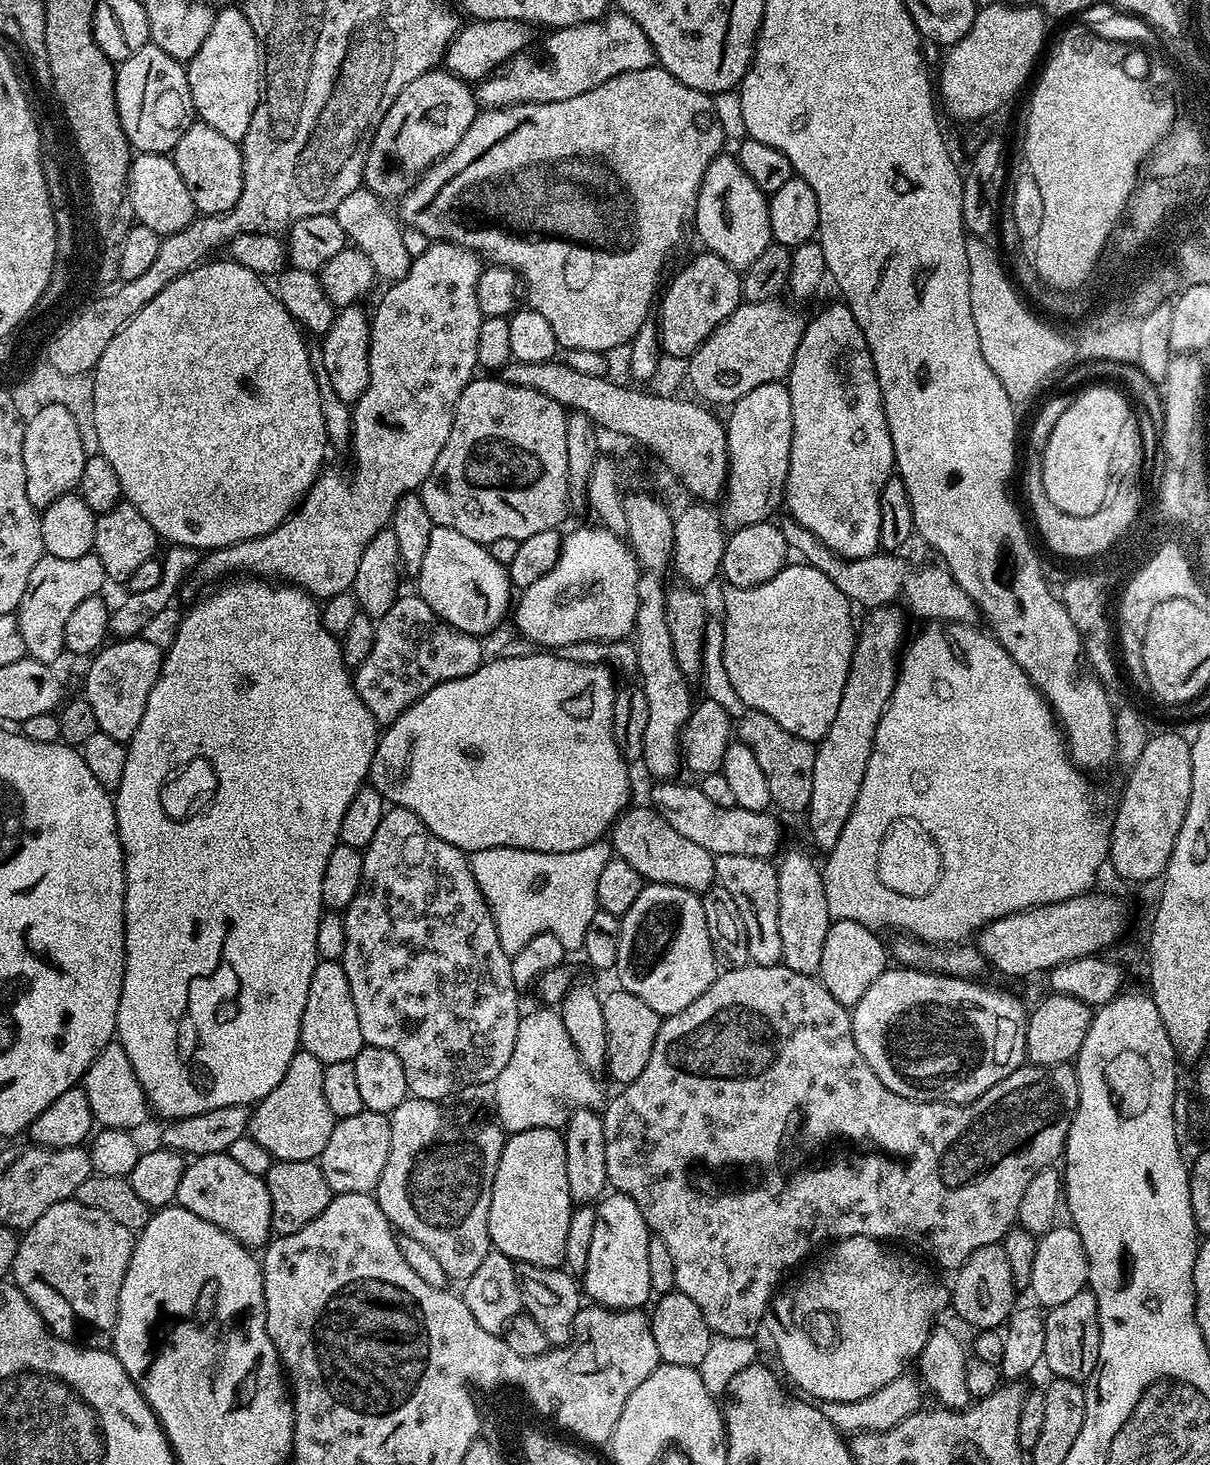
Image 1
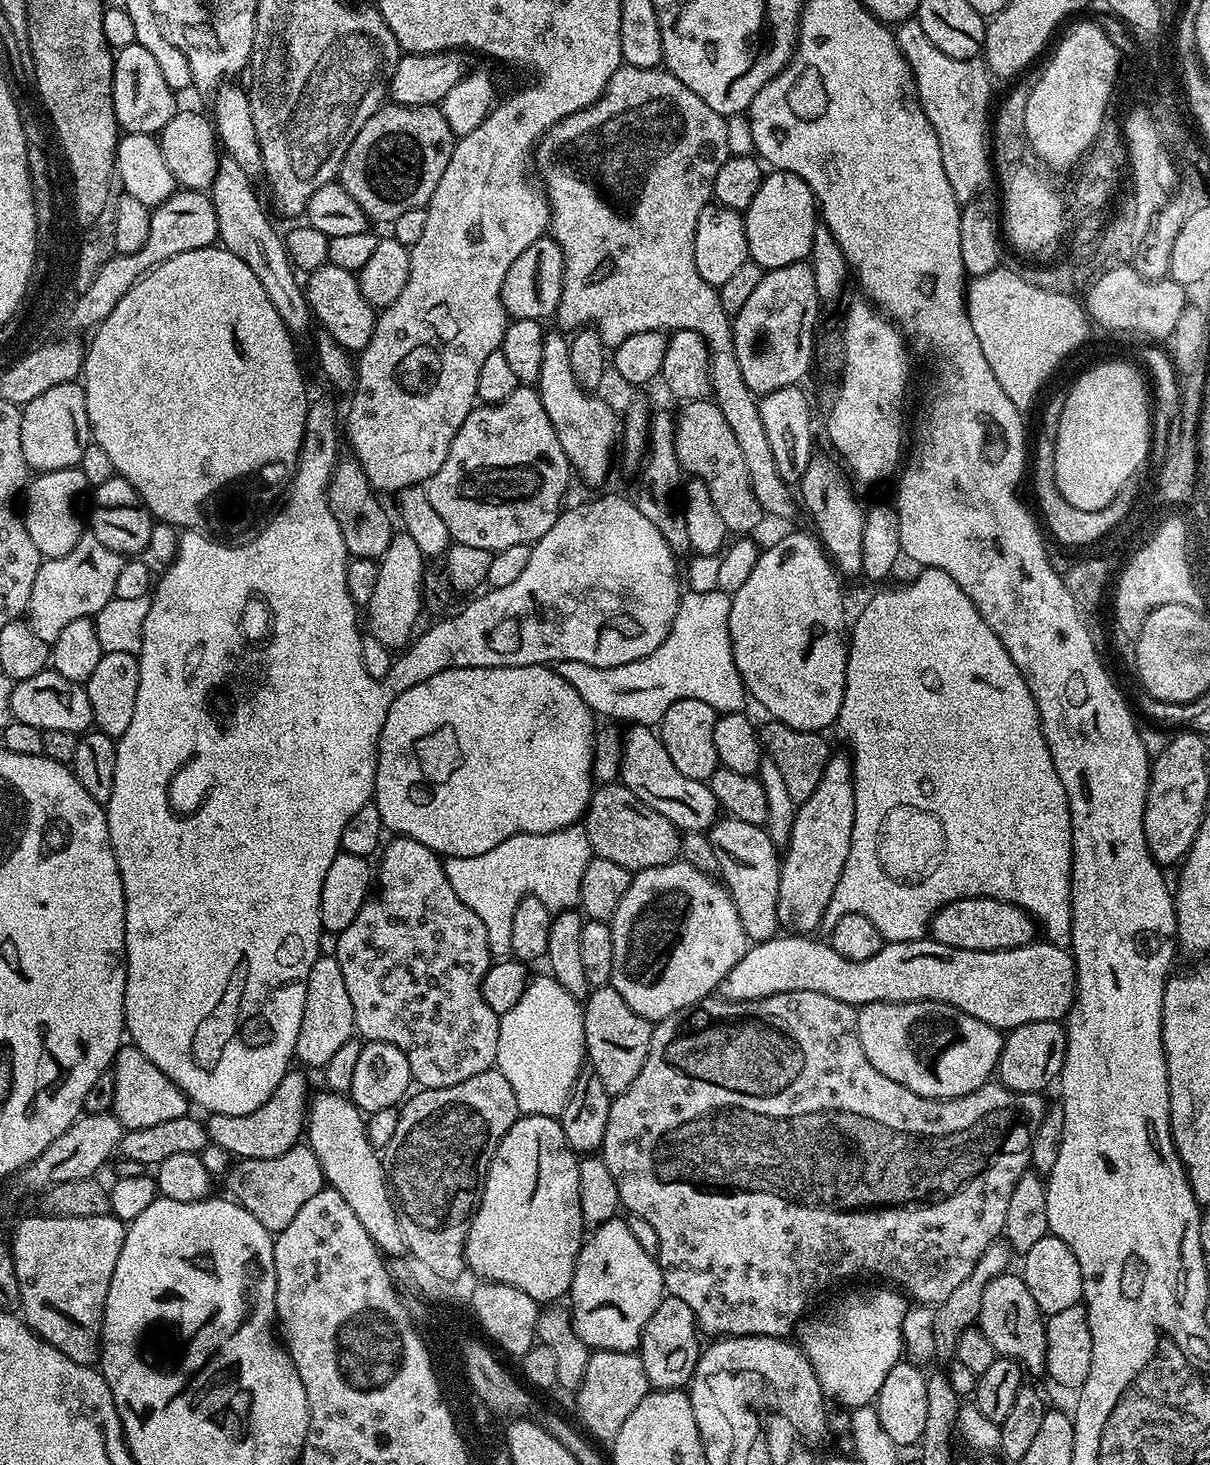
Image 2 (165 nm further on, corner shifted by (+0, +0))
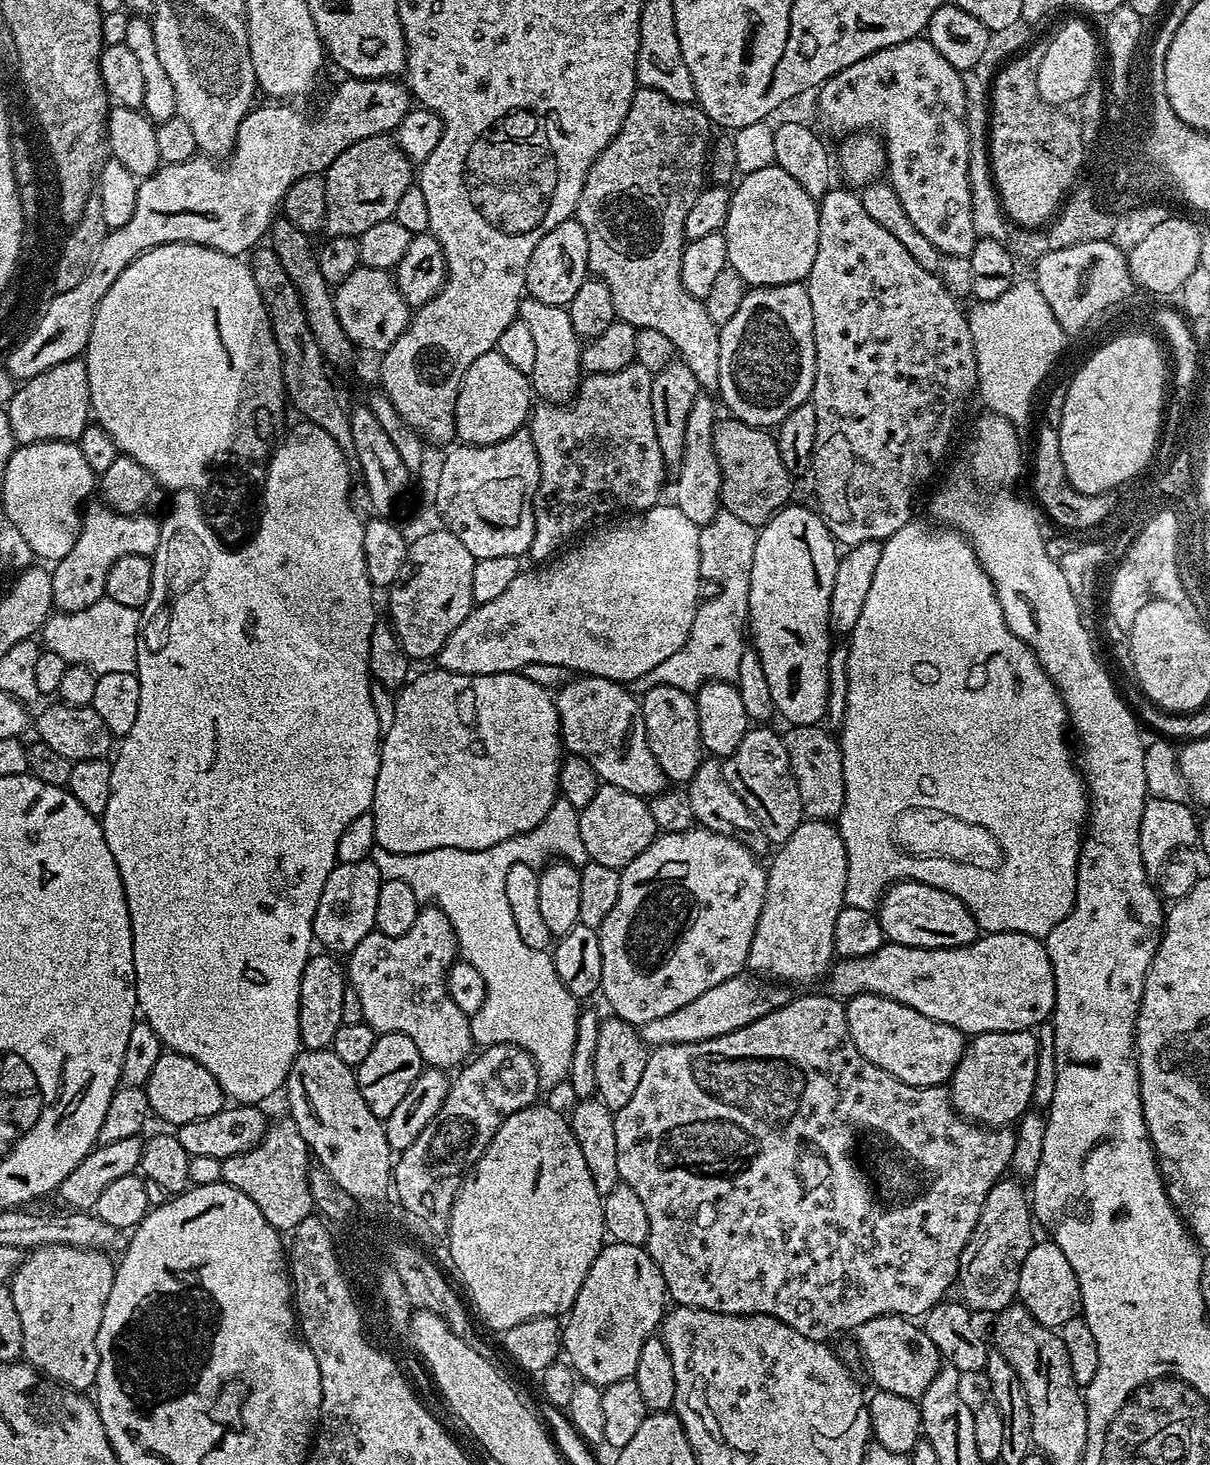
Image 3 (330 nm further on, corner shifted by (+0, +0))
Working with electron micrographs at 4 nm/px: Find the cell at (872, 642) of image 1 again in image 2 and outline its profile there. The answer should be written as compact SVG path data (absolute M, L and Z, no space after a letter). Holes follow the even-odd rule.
M829 755L822 782L806 802L799 805L794 826L780 862L778 886L778 922L780 928L792 934L812 934L820 928L834 886L842 878L846 854L850 854L850 838L854 830L854 786L852 762L847 755Z

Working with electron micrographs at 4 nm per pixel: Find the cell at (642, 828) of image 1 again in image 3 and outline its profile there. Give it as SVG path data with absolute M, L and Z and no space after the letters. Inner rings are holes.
M601 783L598 794L594 794L590 806L579 809L582 846L593 864L610 866L623 870L650 842L654 842L658 829L654 822L649 801L643 796L635 796L613 784Z

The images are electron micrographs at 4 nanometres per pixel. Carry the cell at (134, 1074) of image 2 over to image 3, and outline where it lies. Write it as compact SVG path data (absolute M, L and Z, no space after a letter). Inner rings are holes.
M171 1050L161 1051L143 1090L151 1115L161 1116L171 1126L194 1122L198 1118L210 1118L210 1114L218 1114L226 1107L224 1091L218 1086L214 1074L210 1074L206 1066L194 1062L194 1058L186 1058Z

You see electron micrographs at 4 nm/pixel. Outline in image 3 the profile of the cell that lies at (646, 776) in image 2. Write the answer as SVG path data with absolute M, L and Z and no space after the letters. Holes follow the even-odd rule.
M580 674L572 678L554 696L560 715L560 739L571 755L586 758L594 766L603 783L618 786L635 796L651 798L665 791L670 781L662 766L658 766L658 758L650 754L641 701L624 688L627 687L621 681L601 676Z

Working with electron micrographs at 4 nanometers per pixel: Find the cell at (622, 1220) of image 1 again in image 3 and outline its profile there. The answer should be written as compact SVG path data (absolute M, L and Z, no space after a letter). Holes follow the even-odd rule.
M605 1243L594 1258L582 1282L582 1290L578 1290L578 1298L572 1303L562 1324L562 1352L567 1363L572 1365L573 1372L581 1381L597 1386L635 1377L638 1350L642 1350L649 1336L659 1329L666 1315L664 1303L669 1303L669 1300L668 1287L658 1266L650 1258L647 1247Z

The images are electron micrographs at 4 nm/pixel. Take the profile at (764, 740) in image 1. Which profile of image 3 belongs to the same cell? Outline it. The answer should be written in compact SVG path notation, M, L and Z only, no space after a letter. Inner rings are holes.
M797 724L783 733L784 745L790 754L790 770L802 794L804 814L810 820L835 821L840 815L846 798L846 782L842 774L840 741L820 724Z

